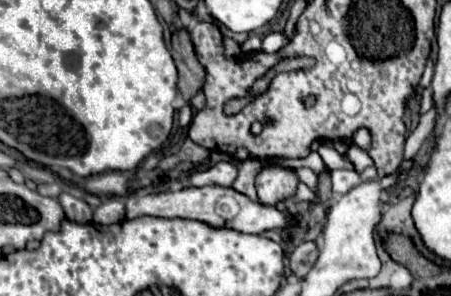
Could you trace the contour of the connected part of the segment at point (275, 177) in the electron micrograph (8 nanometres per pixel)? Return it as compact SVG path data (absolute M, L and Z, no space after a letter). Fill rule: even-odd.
M281 165L263 167L255 177L258 200L263 205L275 205L285 197L293 197L299 185L299 177L293 169Z

